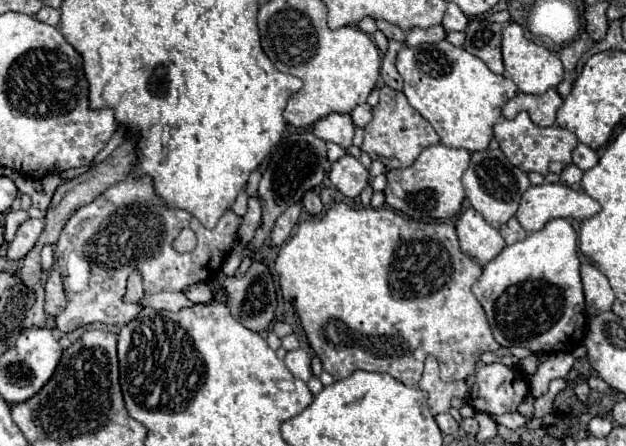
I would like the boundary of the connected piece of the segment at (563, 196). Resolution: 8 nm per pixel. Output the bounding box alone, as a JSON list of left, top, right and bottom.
[516,183,600,233]

